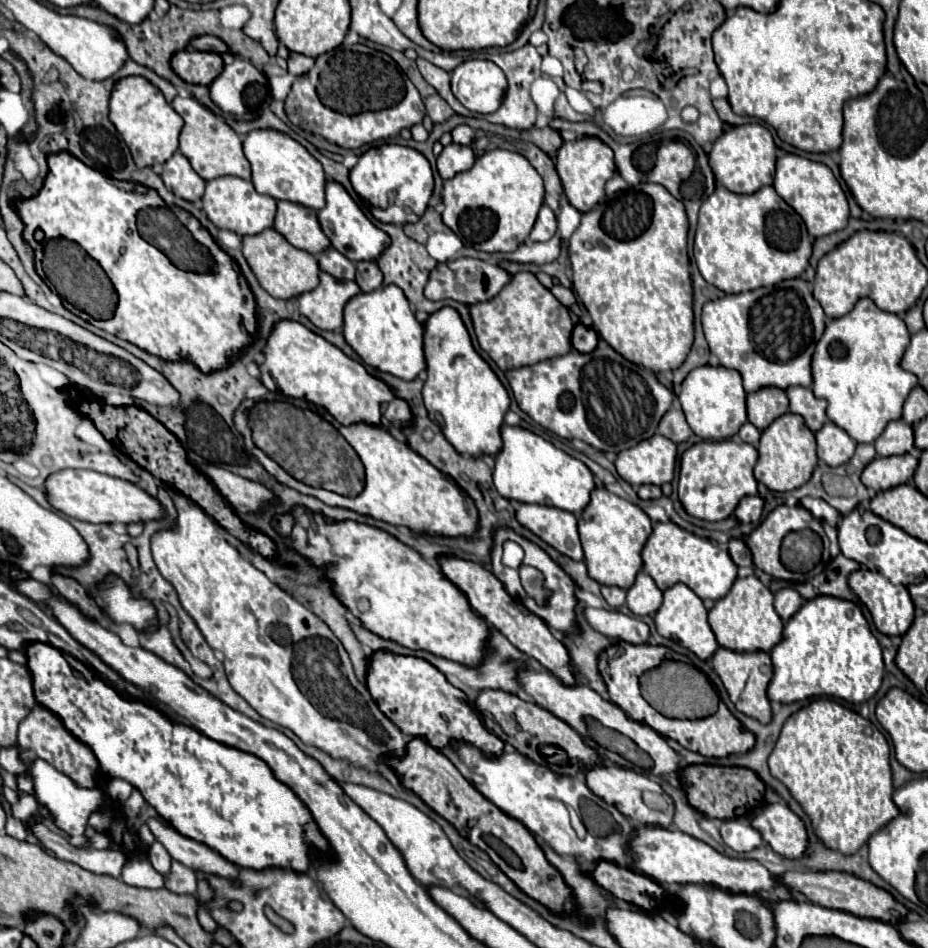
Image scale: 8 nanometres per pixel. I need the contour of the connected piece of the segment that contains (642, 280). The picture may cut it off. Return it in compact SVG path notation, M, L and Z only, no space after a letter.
M641 182L613 196L605 196L593 210L585 212L569 240L573 288L591 314L595 330L621 356L629 358L629 362L655 372L681 366L693 344L693 286L689 276L687 234L689 220L683 202L673 198L661 184Z

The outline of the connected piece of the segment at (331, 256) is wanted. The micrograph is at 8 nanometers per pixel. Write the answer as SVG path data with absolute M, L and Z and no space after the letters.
M333 246L319 254L319 266L323 272L335 276L337 280L355 280L355 264Z

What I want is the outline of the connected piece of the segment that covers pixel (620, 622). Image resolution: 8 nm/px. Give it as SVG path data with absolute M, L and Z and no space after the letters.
M587 608L585 616L597 632L613 640L623 640L629 644L649 642L649 636L651 636L649 626L637 616L627 616L627 614L621 614L619 610L605 610L605 608Z

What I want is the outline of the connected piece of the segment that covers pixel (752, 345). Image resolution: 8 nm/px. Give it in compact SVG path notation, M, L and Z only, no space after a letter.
M801 278L785 280L779 282L773 290L749 290L741 294L727 294L717 300L709 300L703 306L703 316L701 316L703 332L709 342L711 352L719 358L721 366L725 368L735 368L743 376L743 388L747 392L755 392L765 386L777 386L777 388L787 388L787 386L811 386L811 356L815 350L817 340L823 334L825 328L825 312L821 304L813 298L809 286Z

